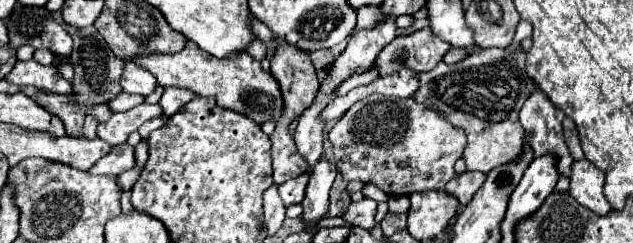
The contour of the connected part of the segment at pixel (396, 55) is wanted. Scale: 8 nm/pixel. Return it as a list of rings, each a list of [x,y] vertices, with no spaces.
[[[425,27],[409,35],[395,37],[387,47],[379,51],[371,69],[377,69],[379,77],[393,75],[403,67],[413,71],[429,71],[443,59],[449,47],[449,43]]]

